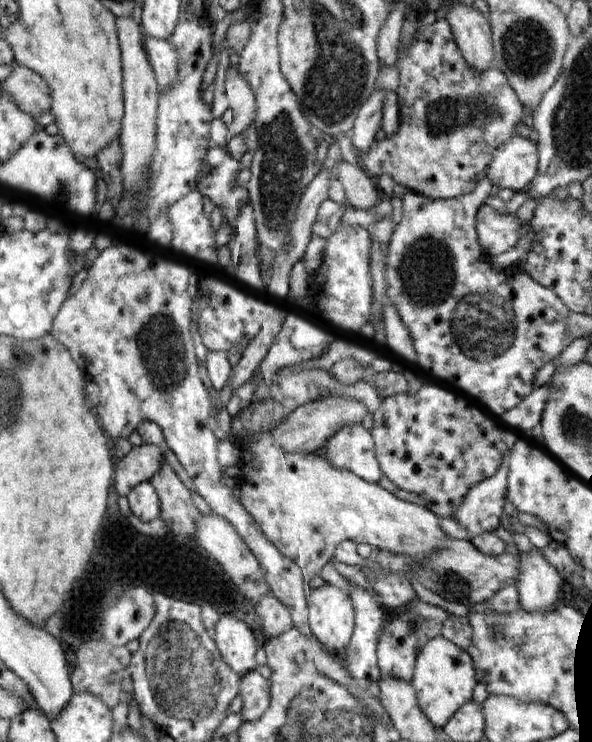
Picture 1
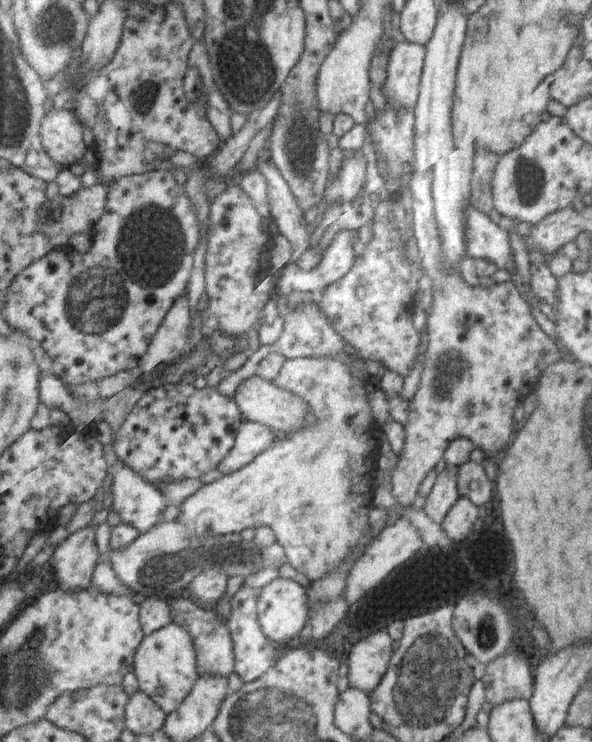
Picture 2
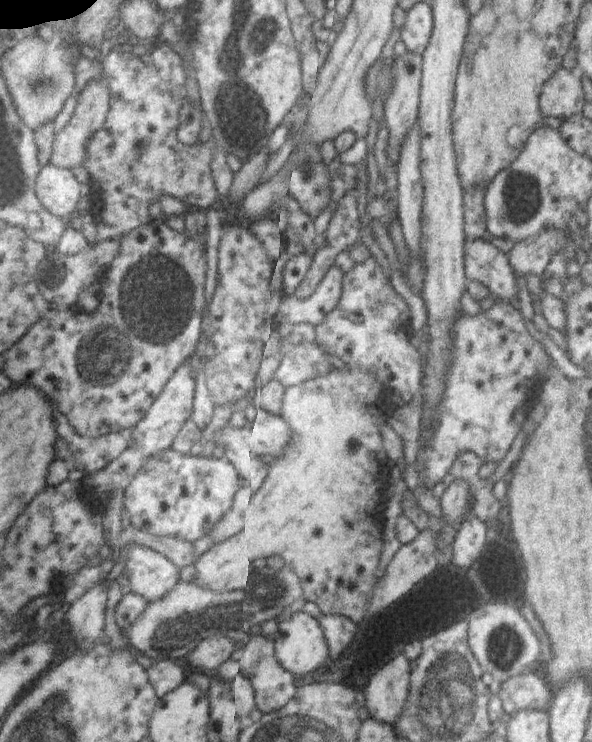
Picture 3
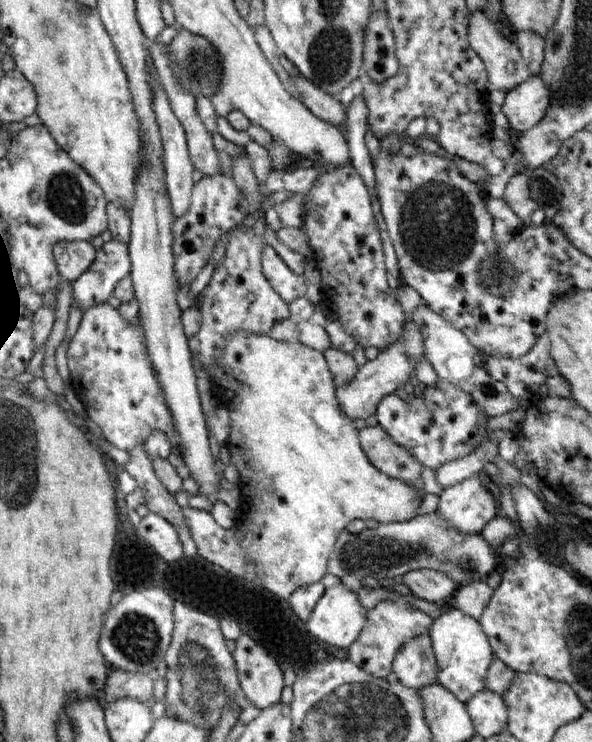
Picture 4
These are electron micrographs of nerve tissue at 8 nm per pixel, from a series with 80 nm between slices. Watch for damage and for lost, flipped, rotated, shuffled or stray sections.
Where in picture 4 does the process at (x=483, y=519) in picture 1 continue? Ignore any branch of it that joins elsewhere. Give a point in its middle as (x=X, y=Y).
(x=467, y=506)

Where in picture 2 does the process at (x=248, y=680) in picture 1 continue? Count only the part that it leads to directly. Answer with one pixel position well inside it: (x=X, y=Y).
(x=353, y=711)

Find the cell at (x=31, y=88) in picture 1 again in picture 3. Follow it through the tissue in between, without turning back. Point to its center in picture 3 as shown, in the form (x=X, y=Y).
(x=563, y=96)

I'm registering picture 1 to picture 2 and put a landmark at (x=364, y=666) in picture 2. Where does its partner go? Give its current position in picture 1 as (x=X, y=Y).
(x=238, y=651)

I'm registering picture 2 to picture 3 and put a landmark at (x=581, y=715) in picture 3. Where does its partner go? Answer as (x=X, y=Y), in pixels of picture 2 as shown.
(x=564, y=702)

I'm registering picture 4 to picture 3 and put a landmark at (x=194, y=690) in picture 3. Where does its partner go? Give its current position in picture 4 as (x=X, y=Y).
(x=448, y=620)

